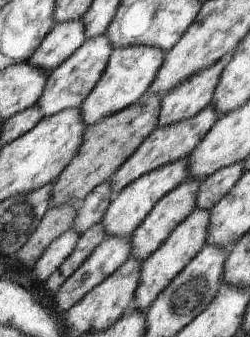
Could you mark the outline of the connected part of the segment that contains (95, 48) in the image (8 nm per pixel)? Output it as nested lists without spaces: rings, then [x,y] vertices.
[[[105,34],[86,39],[72,56],[69,56],[58,68],[48,74],[42,96],[35,104],[43,118],[54,116],[66,109],[78,109],[100,80],[100,75],[104,72],[113,50]]]

